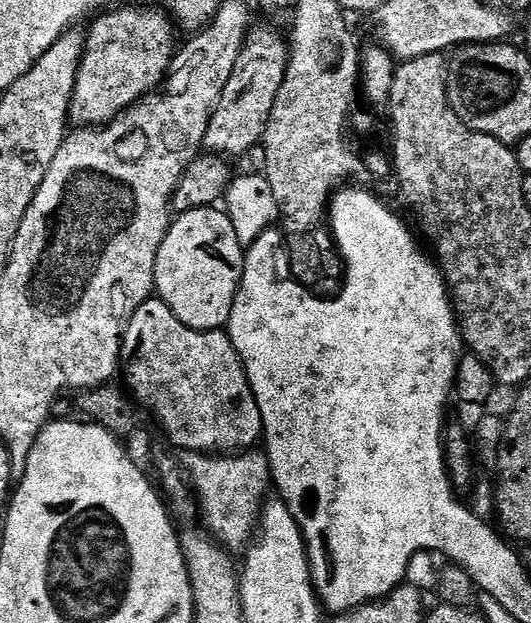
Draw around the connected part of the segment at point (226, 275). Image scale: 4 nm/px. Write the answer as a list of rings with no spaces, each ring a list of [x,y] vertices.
[[[210,206],[184,211],[167,228],[167,235],[157,249],[155,291],[158,298],[169,305],[177,321],[189,325],[194,331],[218,331],[226,328],[233,313],[239,285],[243,282],[244,258],[244,244],[237,241],[237,233],[233,233],[233,225],[226,210]]]

